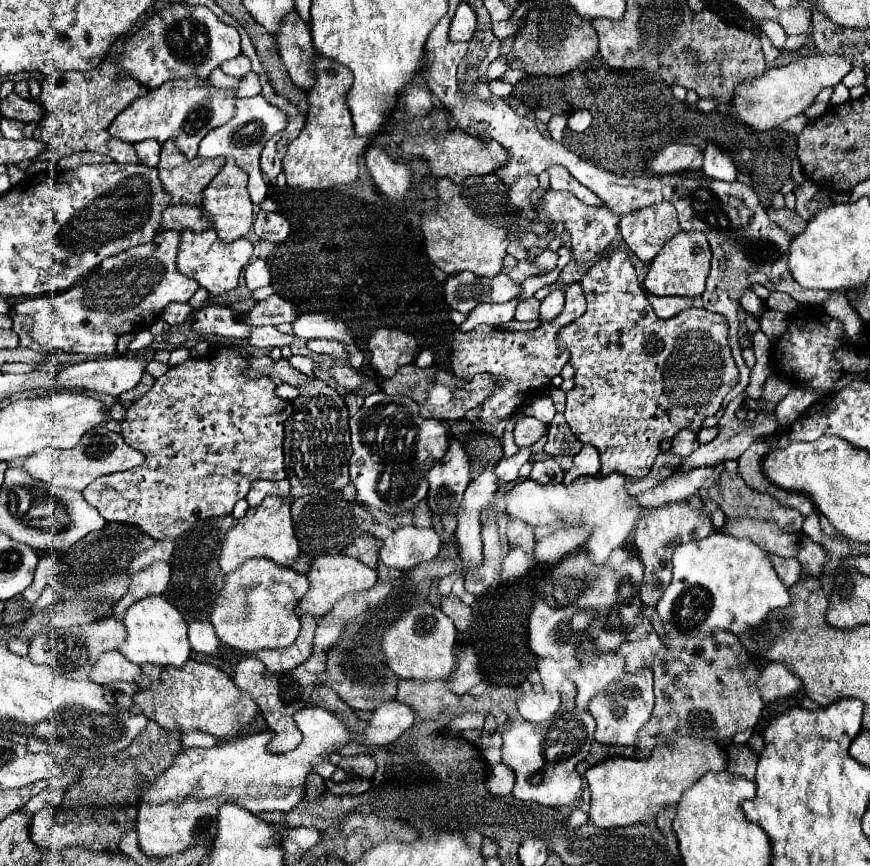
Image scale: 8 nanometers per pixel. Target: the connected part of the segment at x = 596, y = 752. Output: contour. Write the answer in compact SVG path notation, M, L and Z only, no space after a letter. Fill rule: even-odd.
M592 742L590 754L588 754L588 758L578 766L578 772L584 774L588 768L592 768L592 766L596 766L598 762L608 760L608 758L612 758L612 756L630 756L630 758L634 758L634 746L622 748L622 746L604 746L604 744Z

